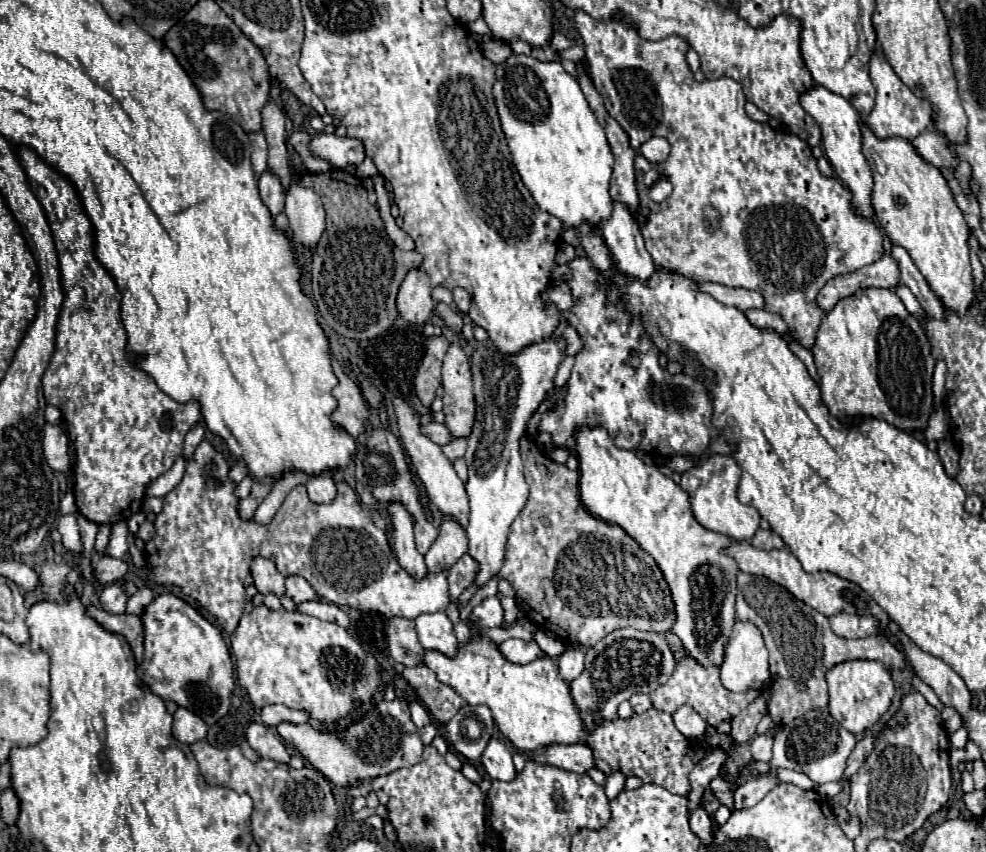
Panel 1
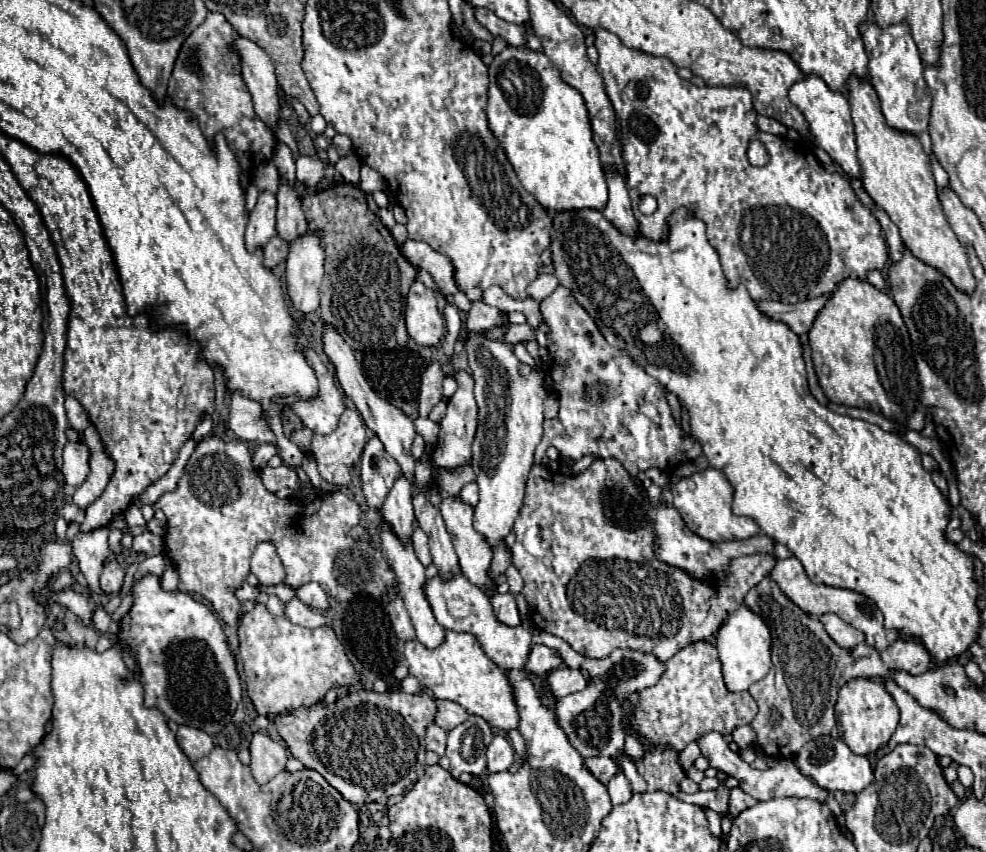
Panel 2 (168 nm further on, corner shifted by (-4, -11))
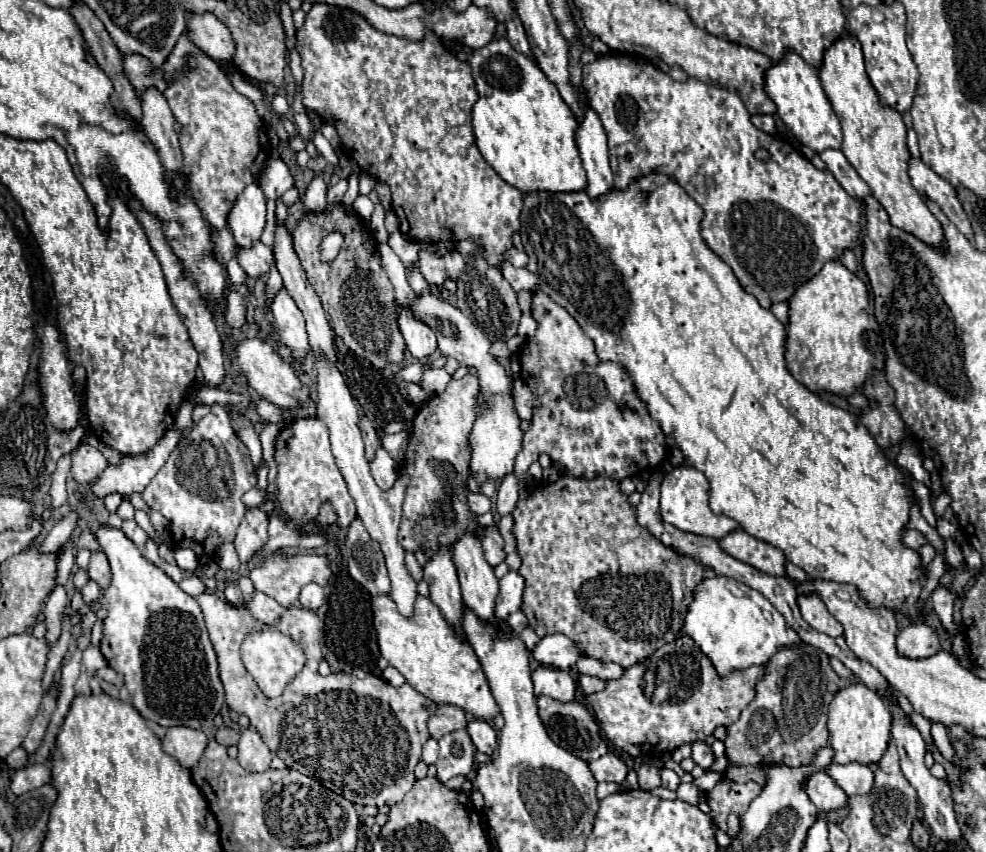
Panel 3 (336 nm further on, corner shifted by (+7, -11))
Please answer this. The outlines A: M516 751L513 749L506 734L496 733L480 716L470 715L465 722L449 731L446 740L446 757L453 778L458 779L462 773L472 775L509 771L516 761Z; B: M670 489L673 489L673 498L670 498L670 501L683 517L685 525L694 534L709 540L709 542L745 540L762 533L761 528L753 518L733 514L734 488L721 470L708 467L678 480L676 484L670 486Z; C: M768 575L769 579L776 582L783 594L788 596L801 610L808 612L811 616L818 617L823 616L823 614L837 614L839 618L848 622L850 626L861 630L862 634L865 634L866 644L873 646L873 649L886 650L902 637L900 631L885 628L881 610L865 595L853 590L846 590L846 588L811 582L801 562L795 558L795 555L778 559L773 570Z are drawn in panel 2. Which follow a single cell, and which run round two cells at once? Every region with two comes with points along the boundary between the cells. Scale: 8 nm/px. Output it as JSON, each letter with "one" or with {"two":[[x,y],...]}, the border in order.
{"A":{"two":[[496,733],[486,748],[486,771]]},"B":"one","C":"one"}

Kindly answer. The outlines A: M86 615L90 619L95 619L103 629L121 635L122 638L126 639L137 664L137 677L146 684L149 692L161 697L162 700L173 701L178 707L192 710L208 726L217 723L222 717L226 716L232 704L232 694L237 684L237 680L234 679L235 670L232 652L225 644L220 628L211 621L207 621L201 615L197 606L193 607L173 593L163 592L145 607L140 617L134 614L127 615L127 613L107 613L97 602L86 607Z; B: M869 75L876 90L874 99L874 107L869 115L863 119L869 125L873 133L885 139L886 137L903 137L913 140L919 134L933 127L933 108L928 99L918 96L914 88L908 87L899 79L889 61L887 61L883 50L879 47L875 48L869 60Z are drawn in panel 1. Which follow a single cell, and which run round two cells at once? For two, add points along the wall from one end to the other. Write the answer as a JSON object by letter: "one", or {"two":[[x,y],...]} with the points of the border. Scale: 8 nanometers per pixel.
{"A":{"two":[[140,617],[143,629],[143,654],[141,661],[137,665]]},"B":"one"}

